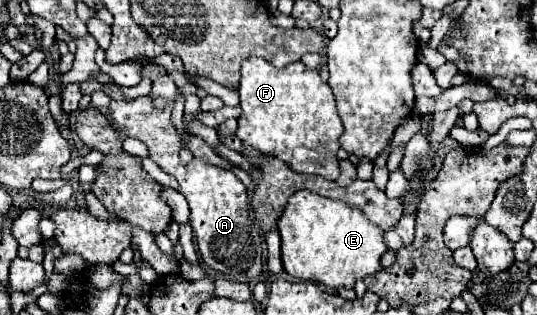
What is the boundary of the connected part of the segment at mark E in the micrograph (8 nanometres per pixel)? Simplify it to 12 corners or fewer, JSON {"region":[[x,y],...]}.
{"region":[[296,192],[278,220],[294,280],[354,288],[384,230],[342,200]]}

